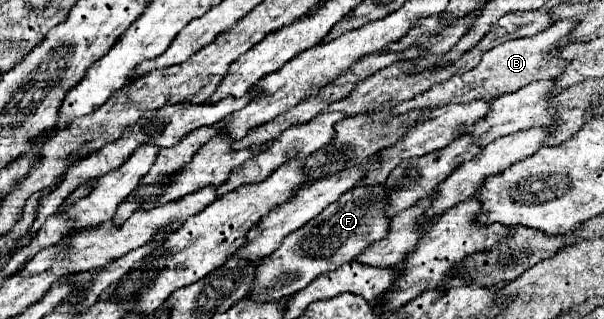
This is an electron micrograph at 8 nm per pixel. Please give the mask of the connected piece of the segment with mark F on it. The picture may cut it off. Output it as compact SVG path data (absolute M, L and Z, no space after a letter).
M386 184L356 186L332 202L306 226L288 234L282 246L258 262L258 276L254 280L250 298L286 298L306 288L320 274L338 270L342 264L352 262L370 244L388 236L392 218L386 216L388 188Z

